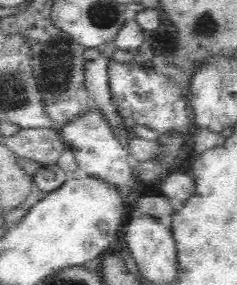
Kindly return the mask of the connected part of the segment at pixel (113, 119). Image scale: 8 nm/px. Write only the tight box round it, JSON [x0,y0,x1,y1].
[84,48,134,148]

